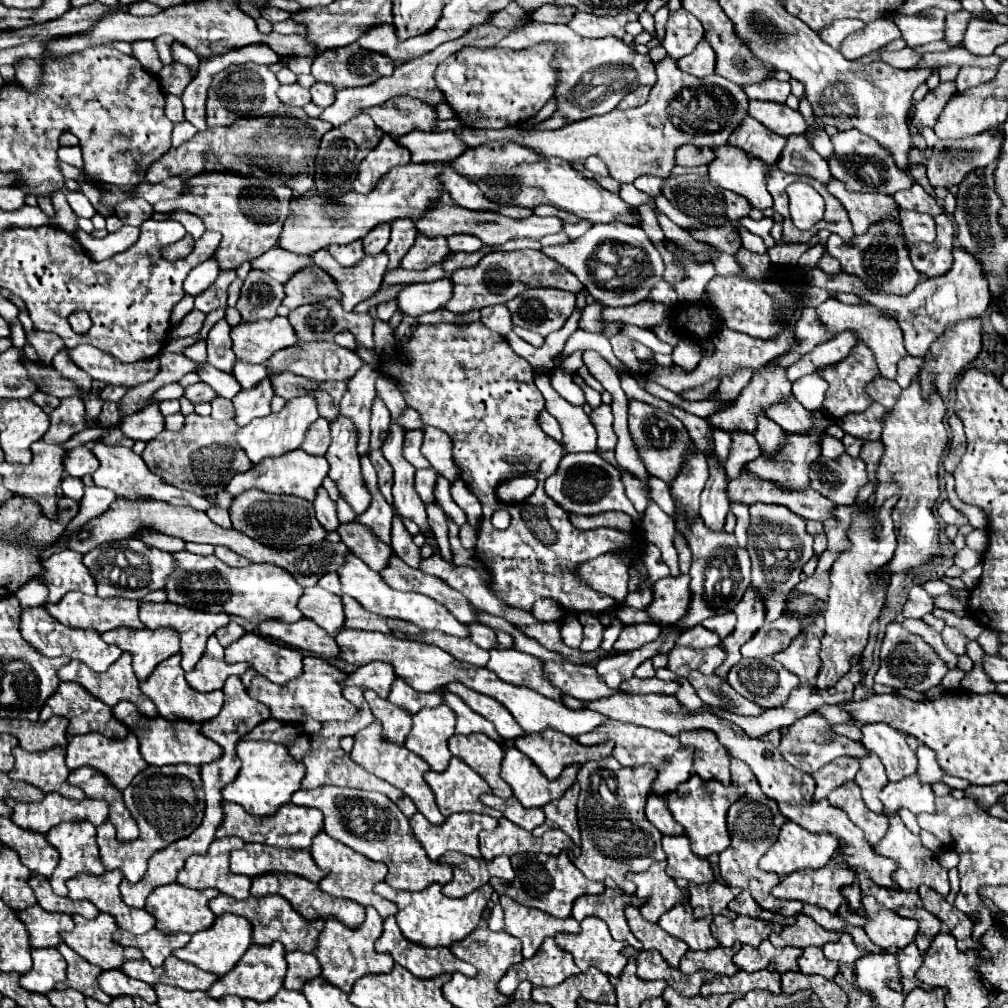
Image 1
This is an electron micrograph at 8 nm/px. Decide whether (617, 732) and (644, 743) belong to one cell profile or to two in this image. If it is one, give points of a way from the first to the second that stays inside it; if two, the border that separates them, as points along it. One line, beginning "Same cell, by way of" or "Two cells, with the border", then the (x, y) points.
Same cell, by way of (631, 739)

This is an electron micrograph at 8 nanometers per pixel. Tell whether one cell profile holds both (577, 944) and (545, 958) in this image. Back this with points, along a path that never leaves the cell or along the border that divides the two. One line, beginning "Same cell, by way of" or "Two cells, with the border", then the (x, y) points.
Two cells, with the border (555, 938), (555, 942), (560, 949), (573, 955), (574, 961), (581, 969), (581, 972)

